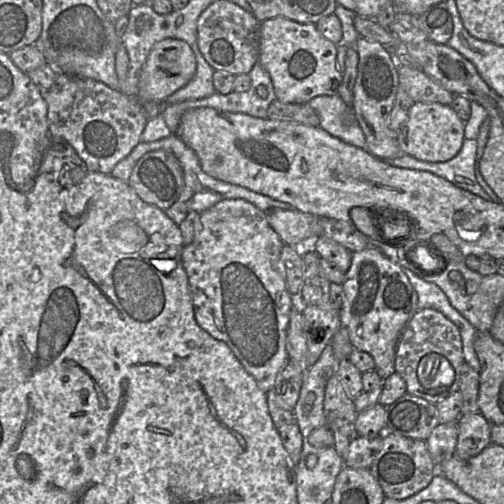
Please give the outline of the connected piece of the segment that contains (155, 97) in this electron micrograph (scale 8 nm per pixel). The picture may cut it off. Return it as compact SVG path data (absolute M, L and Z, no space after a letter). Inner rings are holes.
M176 38L162 39L153 45L140 71L137 98L140 101L162 102L185 86L195 72L196 58L189 44Z

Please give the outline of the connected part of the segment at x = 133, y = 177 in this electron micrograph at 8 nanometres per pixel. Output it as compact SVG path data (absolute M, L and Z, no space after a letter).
M150 151L136 162L127 182L144 202L164 211L183 190L183 169L172 152Z

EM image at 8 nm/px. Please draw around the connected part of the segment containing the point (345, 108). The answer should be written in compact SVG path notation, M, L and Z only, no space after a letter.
M319 95L308 102L319 118L319 127L345 143L366 148L364 134L352 108L338 95Z

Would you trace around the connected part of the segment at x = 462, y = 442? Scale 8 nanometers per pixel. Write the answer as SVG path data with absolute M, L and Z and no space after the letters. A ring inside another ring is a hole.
M480 412L460 415L457 420L458 436L453 456L468 460L478 455L491 443L491 425Z

